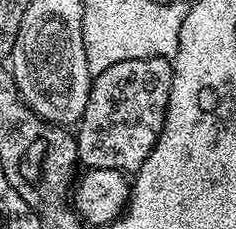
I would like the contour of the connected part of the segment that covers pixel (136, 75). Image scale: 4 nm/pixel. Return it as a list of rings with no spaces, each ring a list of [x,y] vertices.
[[[142,58],[141,60],[121,60],[121,64],[112,64],[110,68],[105,68],[105,72],[94,75],[91,92],[89,94],[89,104],[83,113],[82,120],[77,123],[77,141],[79,144],[79,160],[87,170],[96,170],[97,168],[107,168],[109,170],[121,170],[124,172],[137,172],[141,164],[153,152],[157,140],[163,131],[165,124],[165,112],[169,104],[169,92],[171,91],[171,71],[172,63],[165,58]]]

